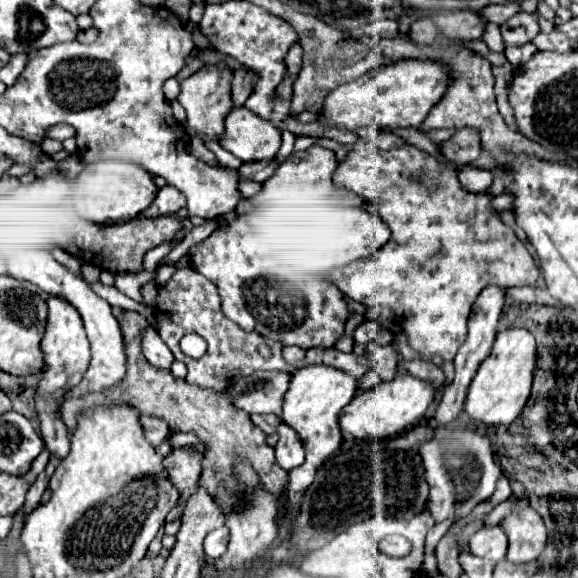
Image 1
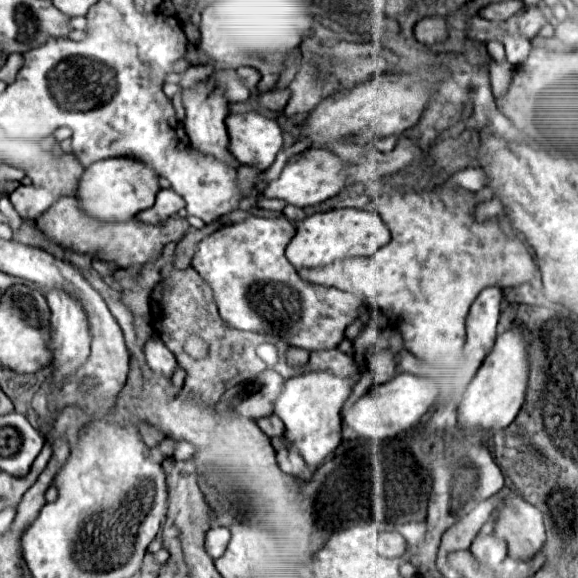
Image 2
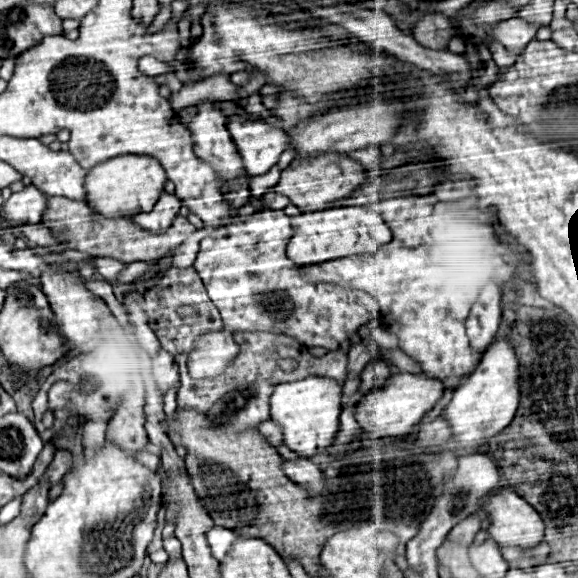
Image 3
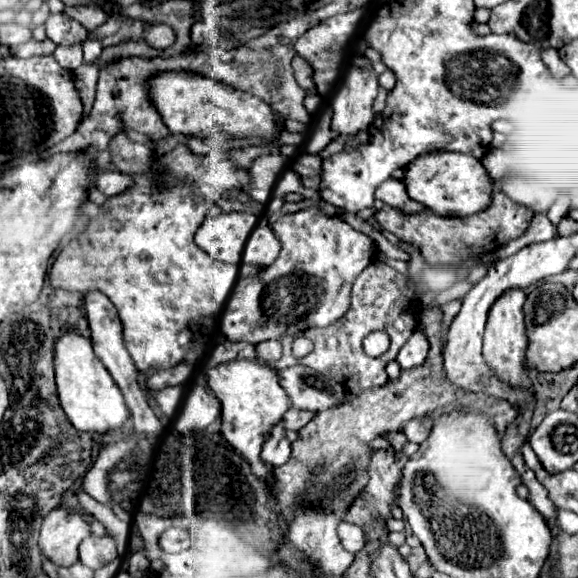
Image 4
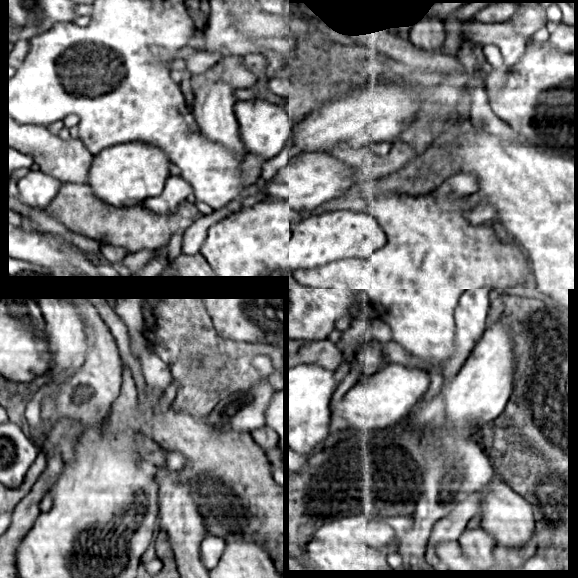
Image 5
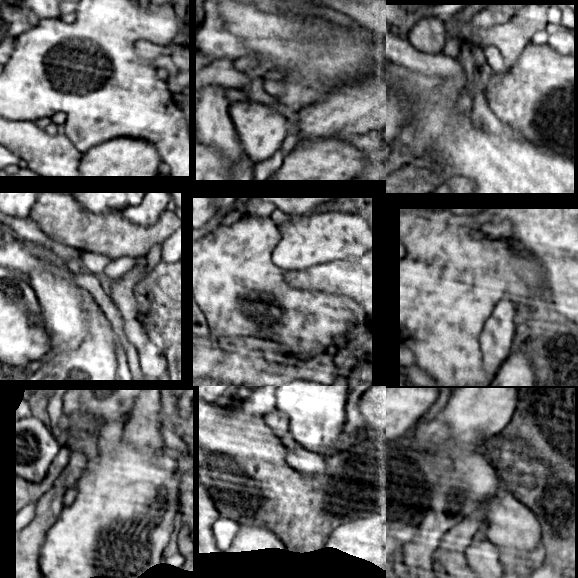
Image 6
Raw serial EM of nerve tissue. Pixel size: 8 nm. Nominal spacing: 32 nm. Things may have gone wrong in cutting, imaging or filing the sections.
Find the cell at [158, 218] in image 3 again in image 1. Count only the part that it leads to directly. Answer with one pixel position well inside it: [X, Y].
[168, 202]

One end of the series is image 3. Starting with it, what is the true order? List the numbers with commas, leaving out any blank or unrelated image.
3, 6, 5, 2, 4, 1

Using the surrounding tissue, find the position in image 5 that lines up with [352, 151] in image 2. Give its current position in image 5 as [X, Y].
[348, 154]

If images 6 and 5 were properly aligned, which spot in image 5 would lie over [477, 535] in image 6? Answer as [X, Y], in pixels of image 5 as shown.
[470, 524]

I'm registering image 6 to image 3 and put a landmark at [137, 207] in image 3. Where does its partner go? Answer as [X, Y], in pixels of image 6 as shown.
[125, 201]

